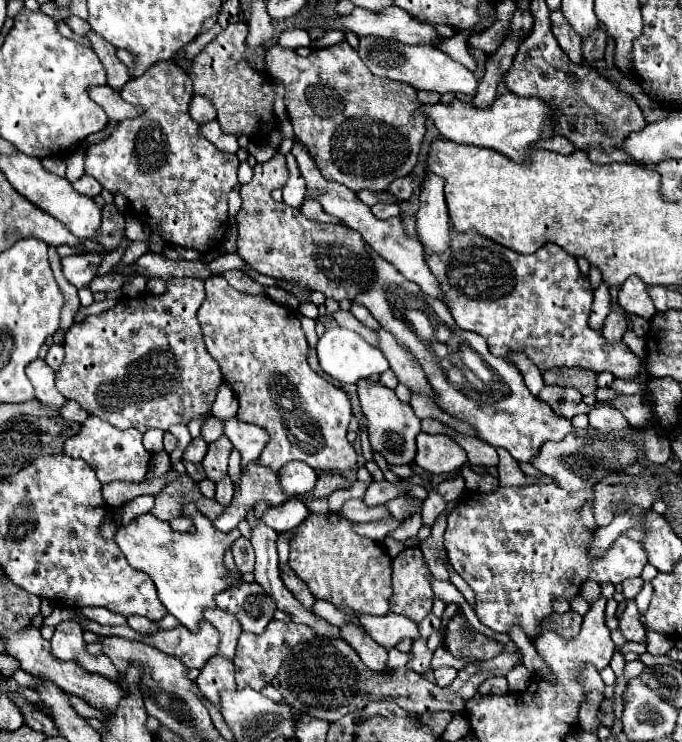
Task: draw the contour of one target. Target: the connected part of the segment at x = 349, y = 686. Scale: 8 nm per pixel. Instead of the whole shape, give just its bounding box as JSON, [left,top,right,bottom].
[273,638,521,722]

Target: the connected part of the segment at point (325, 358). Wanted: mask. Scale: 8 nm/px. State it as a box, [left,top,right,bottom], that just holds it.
[317,326,389,384]

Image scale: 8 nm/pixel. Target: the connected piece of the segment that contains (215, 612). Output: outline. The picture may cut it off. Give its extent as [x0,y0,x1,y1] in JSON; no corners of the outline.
[203,608,241,658]

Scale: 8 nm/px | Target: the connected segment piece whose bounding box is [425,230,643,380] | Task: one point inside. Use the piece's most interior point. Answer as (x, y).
(539, 304)

